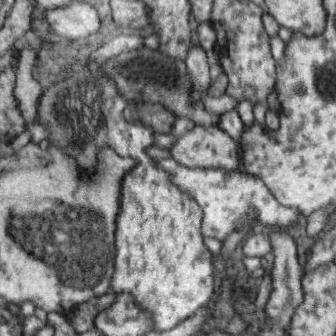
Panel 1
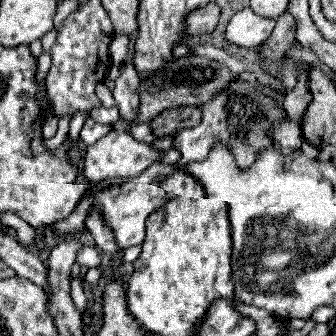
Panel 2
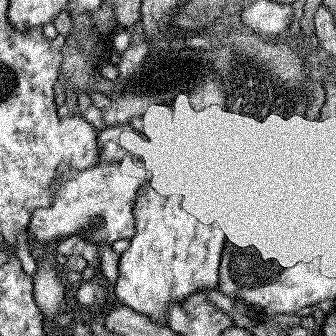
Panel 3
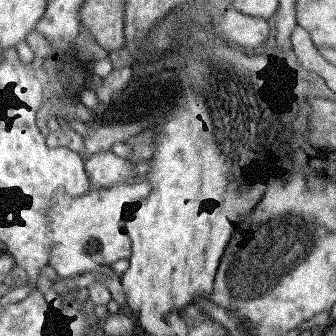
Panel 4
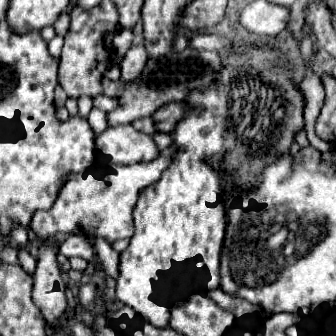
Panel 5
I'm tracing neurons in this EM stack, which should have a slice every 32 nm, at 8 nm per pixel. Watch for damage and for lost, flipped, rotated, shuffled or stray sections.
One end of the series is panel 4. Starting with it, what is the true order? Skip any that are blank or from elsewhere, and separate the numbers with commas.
4, 3, 5, 1, 2

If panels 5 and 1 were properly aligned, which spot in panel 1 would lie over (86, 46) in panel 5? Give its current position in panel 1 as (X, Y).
(245, 43)

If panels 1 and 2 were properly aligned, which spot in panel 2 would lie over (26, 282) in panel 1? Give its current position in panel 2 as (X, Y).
(327, 291)

